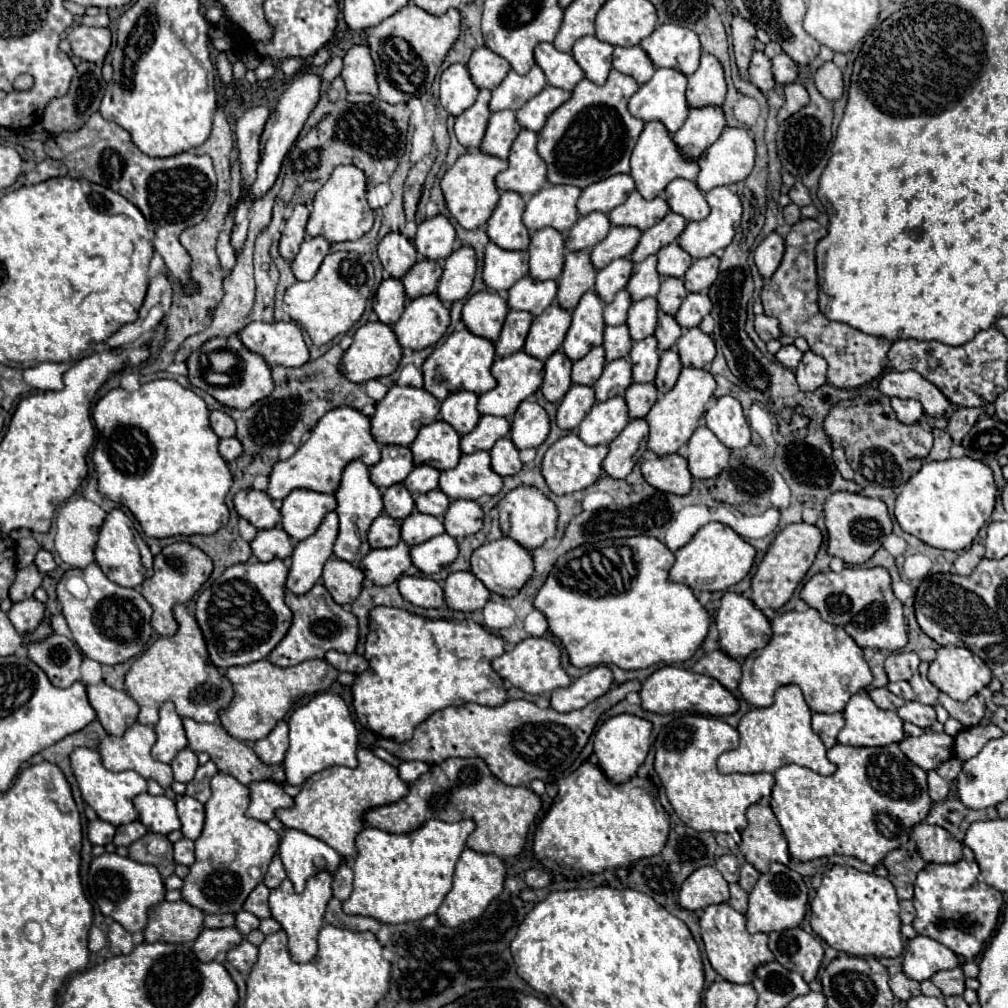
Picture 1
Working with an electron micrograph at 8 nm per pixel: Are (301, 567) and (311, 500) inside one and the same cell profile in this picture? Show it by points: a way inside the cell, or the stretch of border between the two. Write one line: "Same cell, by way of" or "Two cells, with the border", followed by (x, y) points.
Two cells, with the border (295, 543), (314, 535), (319, 525), (323, 522), (325, 515), (336, 510)

